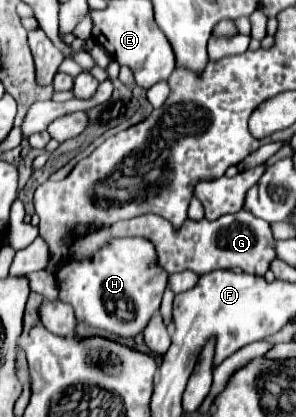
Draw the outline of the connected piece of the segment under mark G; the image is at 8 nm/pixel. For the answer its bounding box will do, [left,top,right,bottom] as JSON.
[70,209,276,275]

